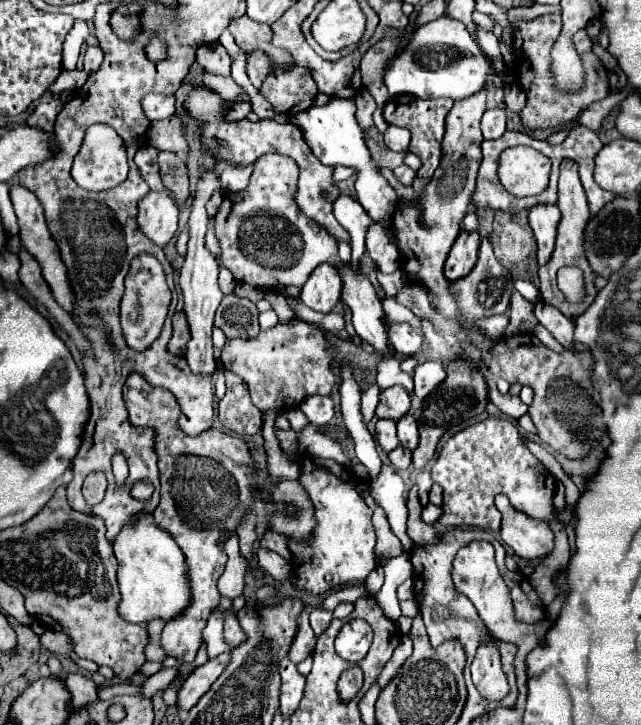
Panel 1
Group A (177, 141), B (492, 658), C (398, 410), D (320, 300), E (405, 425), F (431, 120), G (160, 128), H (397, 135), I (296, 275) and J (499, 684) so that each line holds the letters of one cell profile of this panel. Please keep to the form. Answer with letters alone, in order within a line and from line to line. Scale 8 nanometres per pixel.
A G
B J
C
D
E
F
H
I

